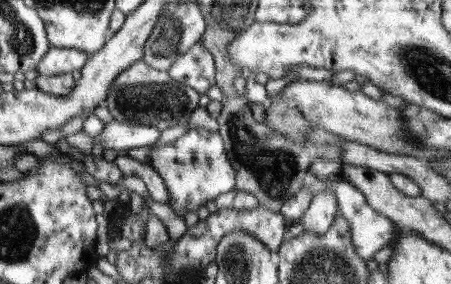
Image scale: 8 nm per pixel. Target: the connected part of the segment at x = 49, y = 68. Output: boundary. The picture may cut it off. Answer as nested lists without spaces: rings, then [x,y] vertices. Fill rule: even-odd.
[[[52,48],[38,64],[36,72],[44,77],[67,75],[82,69],[88,58],[86,52],[76,48]]]

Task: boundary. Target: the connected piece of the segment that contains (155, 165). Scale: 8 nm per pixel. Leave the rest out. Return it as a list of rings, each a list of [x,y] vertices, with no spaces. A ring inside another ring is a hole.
[[[202,128],[189,130],[175,142],[159,144],[150,154],[149,166],[164,180],[170,208],[176,216],[184,219],[187,212],[197,213],[206,202],[216,200],[229,189],[234,189],[237,174],[224,151],[224,141],[219,132],[210,132]]]

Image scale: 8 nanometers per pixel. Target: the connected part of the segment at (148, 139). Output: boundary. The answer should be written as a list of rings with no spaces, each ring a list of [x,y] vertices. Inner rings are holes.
[[[112,121],[104,126],[103,132],[92,137],[94,152],[103,152],[105,149],[114,151],[130,151],[155,144],[160,138],[162,127],[121,124]]]

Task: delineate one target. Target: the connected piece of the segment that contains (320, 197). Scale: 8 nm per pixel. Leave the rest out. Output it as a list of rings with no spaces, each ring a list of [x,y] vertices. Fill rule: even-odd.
[[[326,187],[320,193],[316,193],[306,209],[301,222],[306,232],[323,234],[334,223],[338,213],[338,199],[334,189]]]

